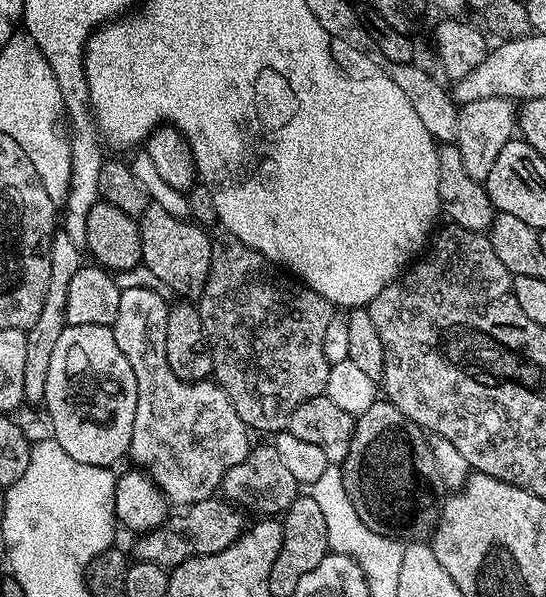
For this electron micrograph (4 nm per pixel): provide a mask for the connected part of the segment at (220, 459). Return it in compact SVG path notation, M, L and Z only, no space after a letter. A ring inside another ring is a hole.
M127 288L119 297L119 317L113 322L113 336L123 349L123 357L131 361L137 382L137 404L135 405L135 425L131 433L128 454L138 468L152 479L164 493L170 504L188 505L204 499L212 499L218 494L223 477L231 465L239 465L251 450L251 432L235 413L235 405L216 381L184 383L175 377L171 365L167 365L167 313L170 304L151 289Z

